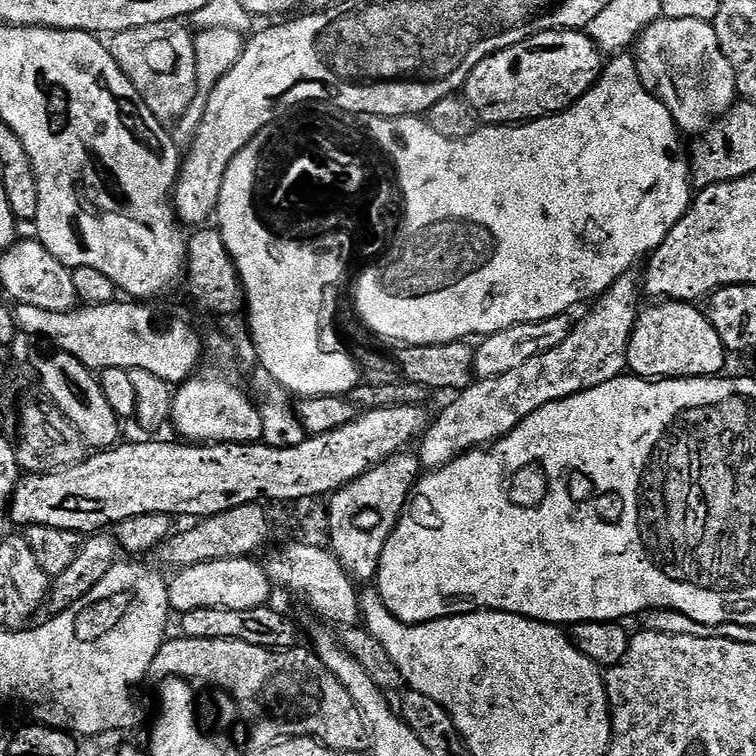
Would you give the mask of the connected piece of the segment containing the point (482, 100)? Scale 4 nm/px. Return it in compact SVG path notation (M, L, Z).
M552 28L498 50L474 66L462 95L485 125L519 124L565 112L596 85L606 60L587 31Z

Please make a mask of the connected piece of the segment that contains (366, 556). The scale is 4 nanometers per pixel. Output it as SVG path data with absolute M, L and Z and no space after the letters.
M401 450L382 463L375 464L370 471L345 484L337 492L331 493L327 501L329 504L326 504L327 543L332 555L340 561L340 567L353 581L375 581L376 572L380 569L382 550L400 521L404 505L408 503L408 497L416 487L421 472L419 455L412 450Z

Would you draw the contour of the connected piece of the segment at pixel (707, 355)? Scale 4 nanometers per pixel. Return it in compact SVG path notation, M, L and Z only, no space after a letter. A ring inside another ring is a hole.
M683 300L652 302L636 317L636 325L628 343L627 371L646 380L683 378L685 376L715 376L723 373L726 349L718 330L700 312L695 303Z

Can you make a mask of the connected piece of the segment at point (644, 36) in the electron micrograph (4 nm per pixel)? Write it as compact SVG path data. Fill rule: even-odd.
M660 17L641 33L634 45L636 69L646 90L662 101L683 133L701 133L712 119L736 102L734 70L722 53L711 22L694 18Z

